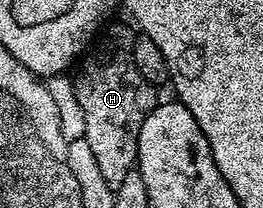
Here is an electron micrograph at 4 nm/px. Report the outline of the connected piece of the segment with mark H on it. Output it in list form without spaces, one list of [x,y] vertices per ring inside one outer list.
[[[113,23],[105,28],[106,36],[104,31],[93,50],[81,60],[82,72],[75,74],[73,81],[76,101],[80,101],[80,109],[84,109],[84,133],[96,157],[97,168],[106,186],[117,189],[120,181],[135,170],[140,125],[144,125],[148,113],[158,106],[160,96],[154,92],[157,91],[155,84],[140,77],[140,69],[136,69],[136,61],[132,61],[135,36],[130,35],[124,24]]]

